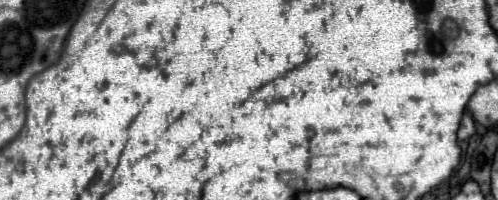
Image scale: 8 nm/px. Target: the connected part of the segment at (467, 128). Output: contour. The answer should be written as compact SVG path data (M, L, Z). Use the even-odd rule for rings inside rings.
M466 111L466 115L464 115L464 119L462 119L462 125L460 125L460 131L458 131L458 139L468 139L470 135L474 135L474 131L476 131L476 123L474 123L474 117Z

